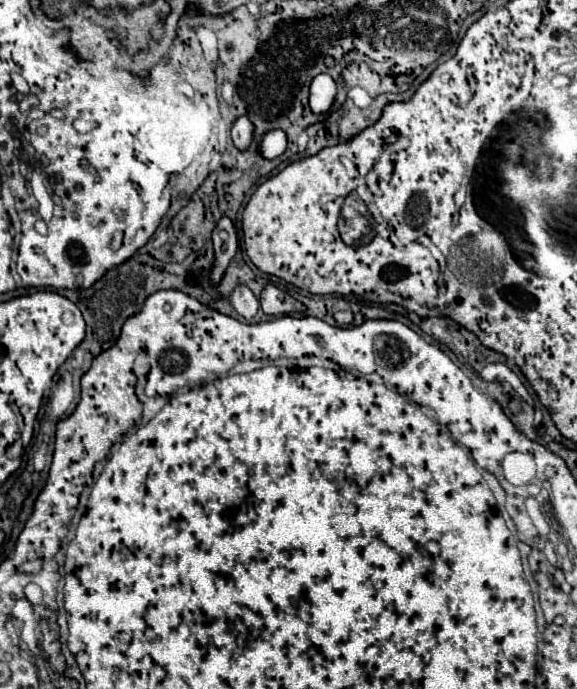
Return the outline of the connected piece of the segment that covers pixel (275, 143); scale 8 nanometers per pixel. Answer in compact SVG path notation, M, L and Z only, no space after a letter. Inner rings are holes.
M272 130L262 138L262 156L264 158L276 158L286 150L286 134L282 130Z

